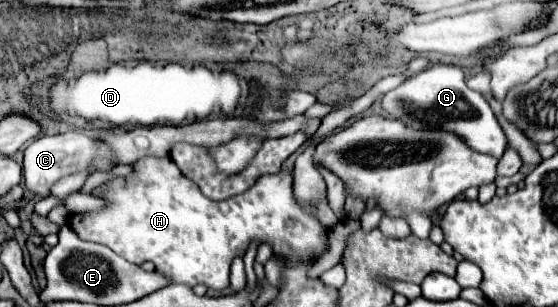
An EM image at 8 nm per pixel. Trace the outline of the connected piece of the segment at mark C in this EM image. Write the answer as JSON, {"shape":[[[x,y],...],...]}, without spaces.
{"shape":[[[67,131],[67,133],[61,133],[61,135],[39,137],[25,149],[23,177],[25,177],[25,185],[31,193],[35,193],[39,197],[47,197],[49,187],[65,175],[73,175],[73,173],[79,173],[79,171],[109,173],[113,167],[115,167],[115,157],[103,141],[93,139],[93,137],[89,137],[81,131]]]}

